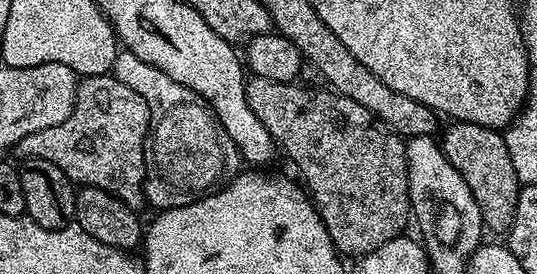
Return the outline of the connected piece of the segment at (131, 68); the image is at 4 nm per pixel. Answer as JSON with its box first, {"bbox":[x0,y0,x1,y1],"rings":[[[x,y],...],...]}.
{"bbox":[110,49,241,211],"rings":[[[123,49],[118,51],[110,73],[115,79],[122,81],[122,85],[134,89],[134,93],[138,93],[138,97],[142,97],[150,109],[148,141],[144,148],[144,197],[149,208],[152,206],[160,211],[169,211],[190,205],[217,190],[229,178],[228,171],[236,173],[241,170],[240,148],[232,140],[230,133],[226,133],[208,102],[198,93],[186,89],[186,85],[178,85],[178,81],[166,77],[162,69],[146,65],[142,57],[134,57],[134,53]]]}

